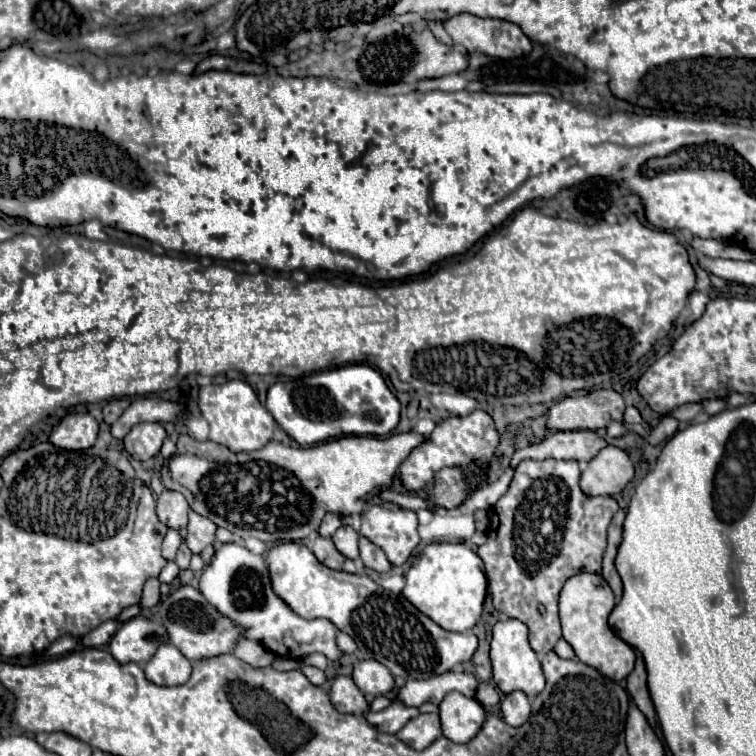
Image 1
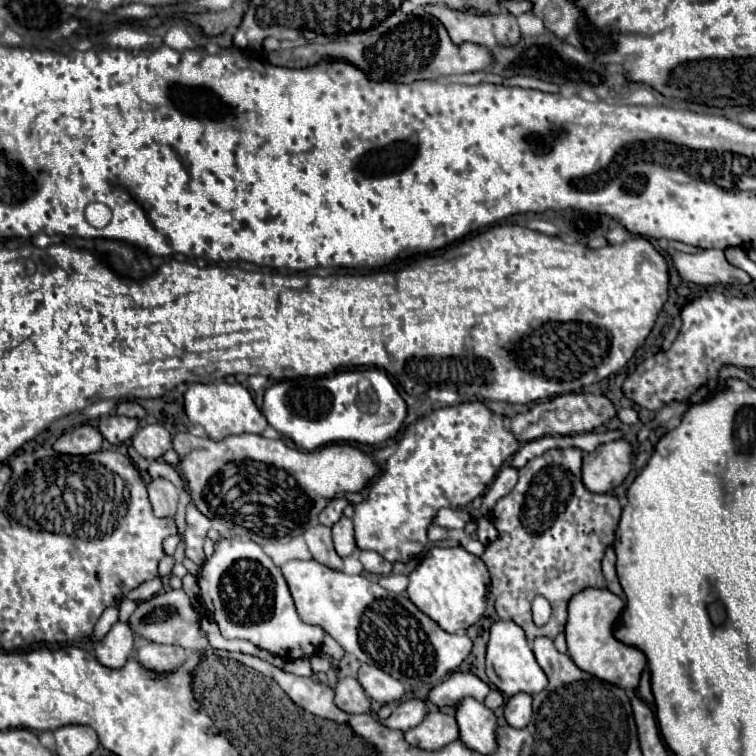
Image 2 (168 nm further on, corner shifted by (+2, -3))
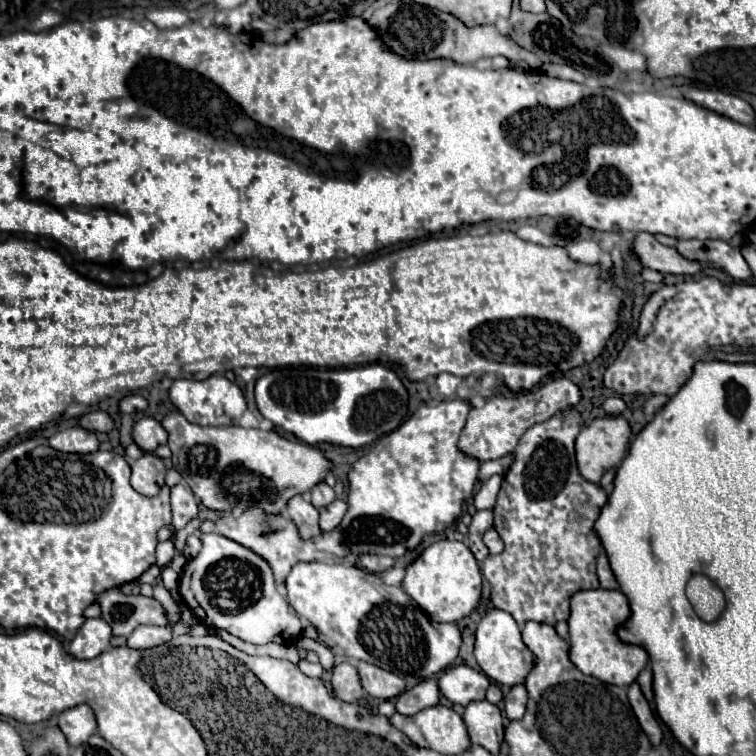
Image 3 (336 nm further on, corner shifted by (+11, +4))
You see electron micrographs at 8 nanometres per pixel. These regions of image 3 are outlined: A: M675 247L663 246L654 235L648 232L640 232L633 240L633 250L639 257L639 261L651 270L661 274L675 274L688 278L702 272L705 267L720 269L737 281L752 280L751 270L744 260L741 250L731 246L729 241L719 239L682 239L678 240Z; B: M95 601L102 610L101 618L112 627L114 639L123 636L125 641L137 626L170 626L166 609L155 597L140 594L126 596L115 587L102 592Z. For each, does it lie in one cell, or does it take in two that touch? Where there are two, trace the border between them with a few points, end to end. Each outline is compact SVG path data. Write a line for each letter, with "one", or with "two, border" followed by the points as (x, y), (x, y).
A: two, border (675, 246), (683, 255), (689, 259), (698, 260), (705, 266)
B: one

